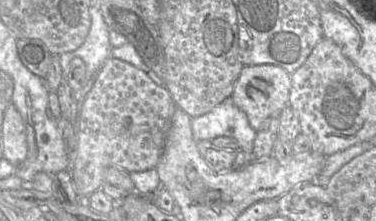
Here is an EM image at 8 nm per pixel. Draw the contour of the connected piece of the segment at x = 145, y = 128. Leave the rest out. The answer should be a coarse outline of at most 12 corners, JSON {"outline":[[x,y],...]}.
{"outline":[[109,58],[74,126],[81,199],[105,170],[156,168],[177,108]]}

